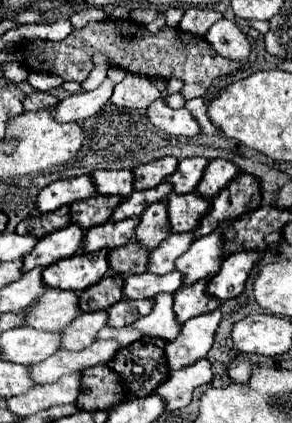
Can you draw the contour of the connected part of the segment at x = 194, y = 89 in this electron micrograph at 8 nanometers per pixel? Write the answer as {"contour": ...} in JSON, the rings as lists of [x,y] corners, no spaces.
{"contour":[[[123,19],[91,21],[83,29],[73,29],[73,33],[63,41],[37,39],[17,47],[17,53],[21,53],[19,61],[31,71],[53,73],[53,75],[59,75],[63,81],[79,81],[79,83],[87,79],[91,73],[95,53],[103,53],[107,55],[107,61],[111,67],[119,67],[133,75],[141,75],[149,79],[165,79],[165,81],[181,79],[183,81],[181,95],[185,99],[205,97],[209,85],[217,77],[233,73],[243,67],[239,65],[239,61],[227,61],[225,57],[219,57],[219,53],[215,53],[203,37],[183,33],[179,27],[163,27],[157,33],[151,33],[145,29],[145,25],[135,21],[123,21]]]}

